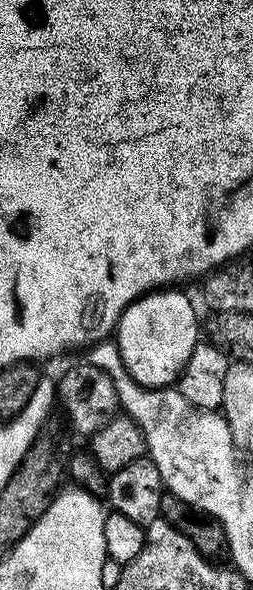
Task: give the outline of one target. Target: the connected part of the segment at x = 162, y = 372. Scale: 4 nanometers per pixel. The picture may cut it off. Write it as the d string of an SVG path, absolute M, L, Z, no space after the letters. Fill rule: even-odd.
M153 290L144 293L130 306L126 306L122 318L116 323L114 343L120 351L121 360L130 378L144 388L167 388L175 385L180 379L180 372L186 366L186 362L190 362L190 354L196 349L202 336L202 324L200 328L199 322L196 321L196 308L192 305L191 298L184 292L176 291L180 290Z

